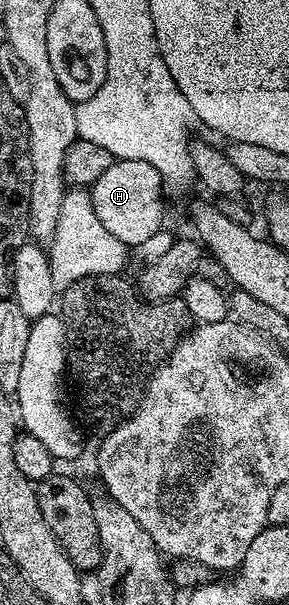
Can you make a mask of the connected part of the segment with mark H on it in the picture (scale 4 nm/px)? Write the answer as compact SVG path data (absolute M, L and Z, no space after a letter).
M117 160L91 185L90 197L96 218L128 248L140 244L163 229L166 192L162 175L148 162Z

